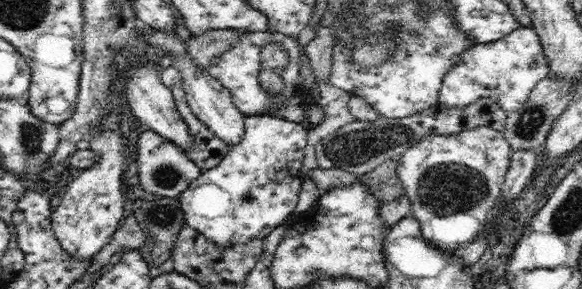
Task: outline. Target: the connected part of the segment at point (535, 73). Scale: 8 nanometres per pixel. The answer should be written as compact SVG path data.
M519 27L515 32L493 43L476 43L461 55L455 69L445 74L439 93L438 103L447 107L465 107L476 103L479 99L490 98L501 106L507 113L526 103L531 91L544 78L549 76L549 63L544 58L540 38L533 27Z

